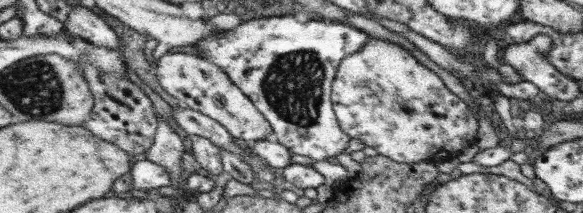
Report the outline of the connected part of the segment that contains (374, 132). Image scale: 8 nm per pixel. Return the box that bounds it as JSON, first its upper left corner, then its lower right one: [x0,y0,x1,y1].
[330,38,479,163]

